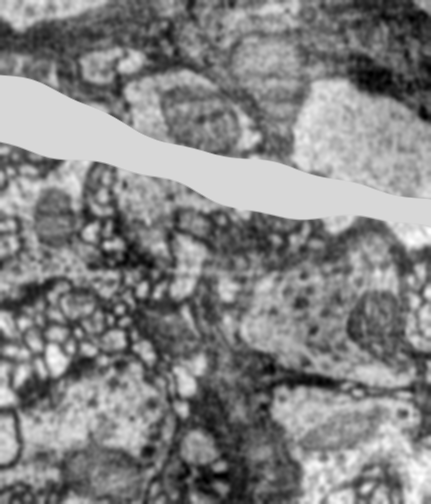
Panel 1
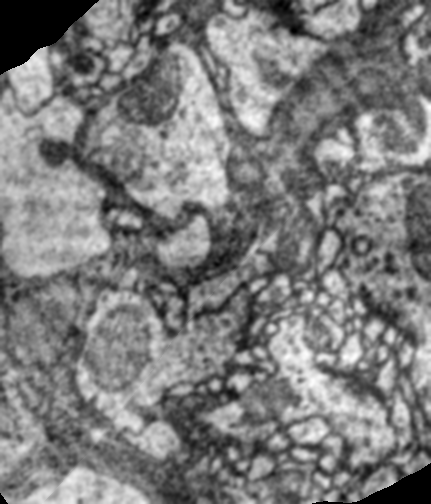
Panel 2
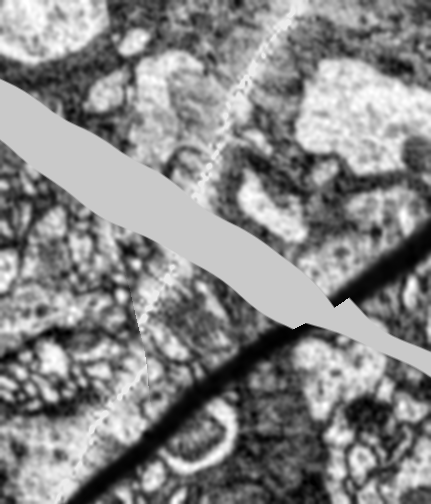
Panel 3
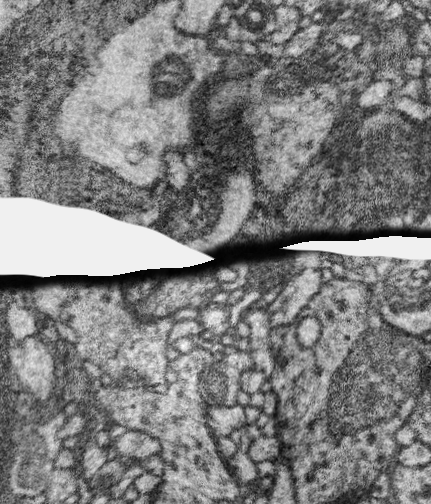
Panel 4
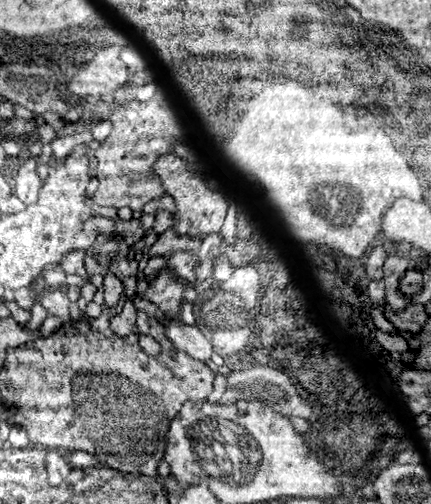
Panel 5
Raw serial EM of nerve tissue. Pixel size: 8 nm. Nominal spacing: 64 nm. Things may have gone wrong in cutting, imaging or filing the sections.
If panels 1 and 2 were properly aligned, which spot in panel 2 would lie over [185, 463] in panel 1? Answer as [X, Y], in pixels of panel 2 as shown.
[399, 155]

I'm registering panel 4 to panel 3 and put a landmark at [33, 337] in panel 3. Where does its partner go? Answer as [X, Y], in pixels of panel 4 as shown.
[210, 434]

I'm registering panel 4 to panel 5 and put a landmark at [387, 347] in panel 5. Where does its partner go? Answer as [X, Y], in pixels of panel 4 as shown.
[312, 38]

